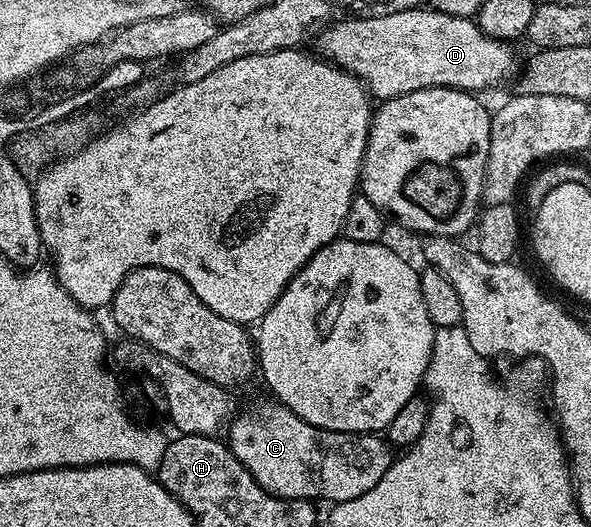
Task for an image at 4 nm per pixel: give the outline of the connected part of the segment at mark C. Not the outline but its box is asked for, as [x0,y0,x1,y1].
[228,401,396,505]

